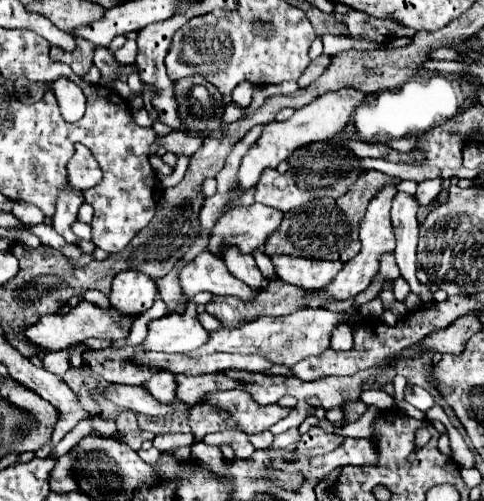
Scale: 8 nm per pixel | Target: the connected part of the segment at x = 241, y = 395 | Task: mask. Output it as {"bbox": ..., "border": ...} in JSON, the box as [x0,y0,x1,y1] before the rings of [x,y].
{"bbox":[190,389,294,435],"border":[[[242,389],[232,391],[214,391],[212,395],[206,395],[202,401],[214,401],[214,405],[222,405],[222,409],[230,409],[234,413],[234,421],[222,421],[222,417],[214,417],[214,413],[206,413],[206,409],[194,409],[190,413],[190,425],[208,423],[210,433],[214,431],[226,431],[226,429],[238,429],[248,435],[260,433],[270,429],[280,419],[288,417],[294,409],[292,407],[280,407],[278,403],[272,405],[258,405],[250,393]]]}

